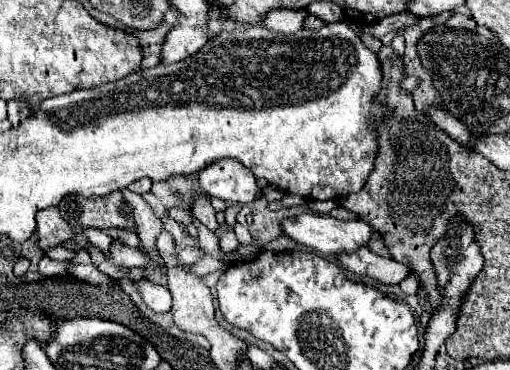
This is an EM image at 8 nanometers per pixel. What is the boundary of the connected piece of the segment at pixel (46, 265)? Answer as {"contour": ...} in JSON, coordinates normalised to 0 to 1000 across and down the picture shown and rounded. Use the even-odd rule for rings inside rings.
{"contour":[[[80,697],[76,708],[76,735],[84,751],[108,751],[108,746],[127,746],[135,735],[143,708],[108,708],[100,697]]]}

